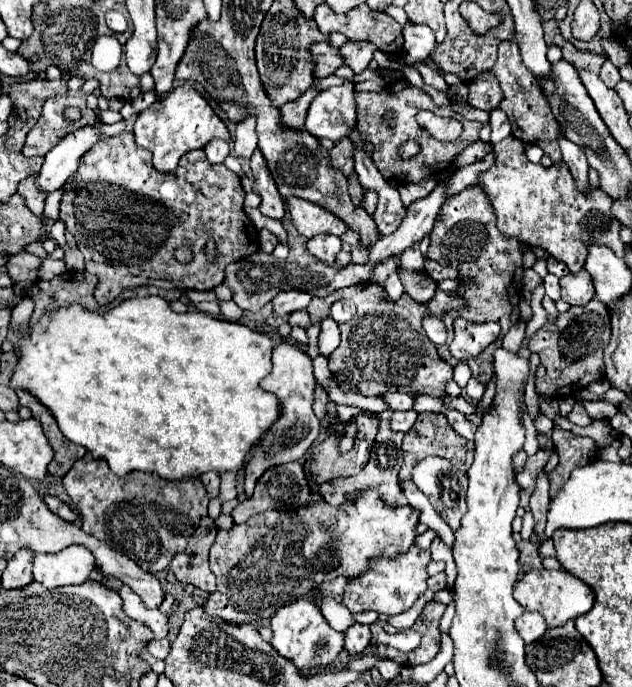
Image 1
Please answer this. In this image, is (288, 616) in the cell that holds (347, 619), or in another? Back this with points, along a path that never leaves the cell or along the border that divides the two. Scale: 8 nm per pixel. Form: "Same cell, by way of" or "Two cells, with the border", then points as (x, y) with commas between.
Two cells, with the border (312, 597), (313, 602), (319, 606), (319, 610), (321, 610), (328, 625), (334, 631), (343, 632)

